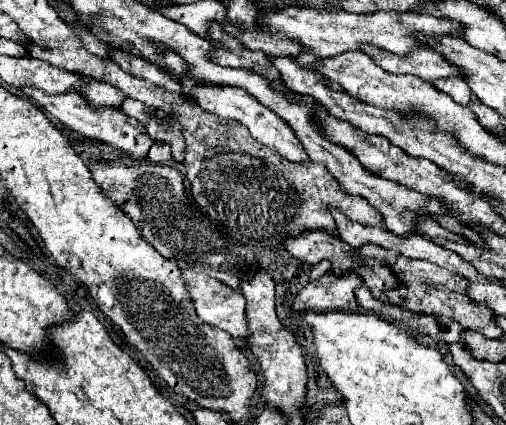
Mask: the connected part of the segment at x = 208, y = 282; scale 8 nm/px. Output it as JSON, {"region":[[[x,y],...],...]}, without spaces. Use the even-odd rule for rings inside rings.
{"region":[[[193,270],[183,272],[183,278],[187,282],[187,290],[191,294],[195,312],[203,322],[229,332],[233,338],[245,340],[249,336],[249,328],[247,328],[247,320],[245,320],[245,298],[241,292],[229,288],[227,284],[223,284],[223,282],[207,276],[207,274],[199,274]]]}

